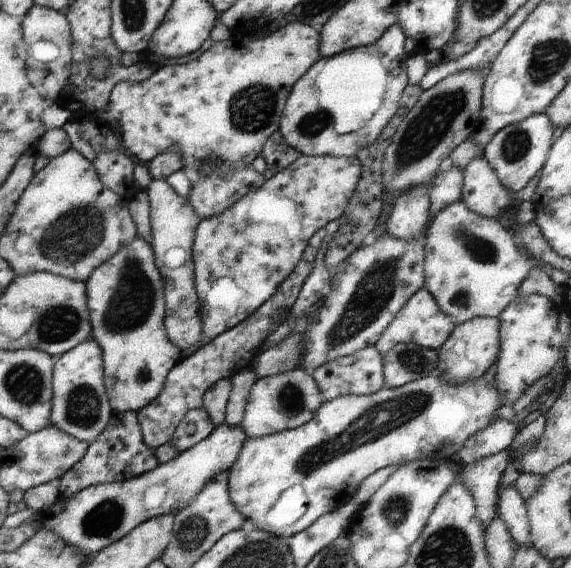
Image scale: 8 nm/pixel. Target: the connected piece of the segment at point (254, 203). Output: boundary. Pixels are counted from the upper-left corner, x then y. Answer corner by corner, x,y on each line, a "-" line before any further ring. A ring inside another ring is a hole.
301,155
285,170
267,179
259,190
249,191
226,211
210,219
203,219
197,225
192,246
191,264
194,265
194,281
199,297
204,336
199,345
181,350
182,358
187,358
201,345
212,338
233,329
249,318
257,308
265,304
278,286
293,272
301,260
308,240
319,230
337,220
347,208
353,191
361,176
362,166
355,157

